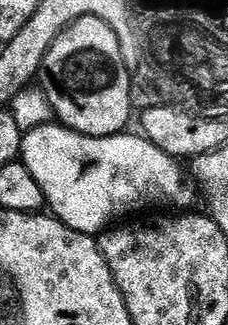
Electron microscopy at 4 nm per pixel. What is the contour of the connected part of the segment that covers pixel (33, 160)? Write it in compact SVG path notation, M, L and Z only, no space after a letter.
M61 124L38 126L35 130L27 130L22 136L22 152L20 160L32 172L32 180L40 184L40 192L44 192L49 213L81 234L91 236L117 223L125 214L134 214L137 210L146 210L149 206L158 206L167 202L174 208L186 208L194 198L194 190L182 171L183 163L177 158L168 156L156 144L152 144L141 133L123 132L107 138L93 138L68 129Z

